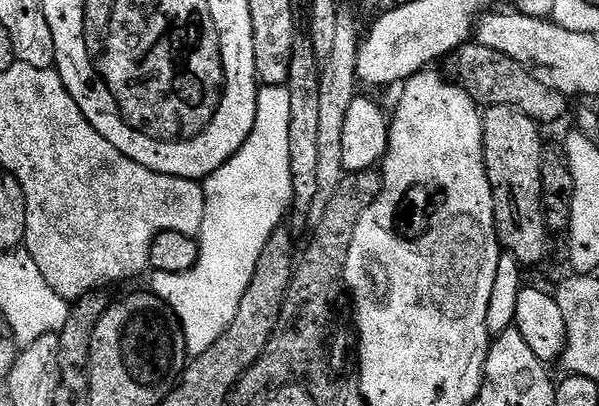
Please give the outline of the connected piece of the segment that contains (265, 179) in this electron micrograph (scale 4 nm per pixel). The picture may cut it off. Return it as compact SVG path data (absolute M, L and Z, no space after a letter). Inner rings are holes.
M264 85L256 92L256 124L250 137L238 149L236 156L228 160L212 177L212 223L202 221L198 236L200 260L196 267L181 275L156 273L151 276L151 290L175 315L182 332L183 346L192 347L193 356L209 351L234 321L238 305L254 277L258 257L266 241L270 241L274 229L285 222L284 214L290 211L293 203L290 173L290 93L284 85Z

